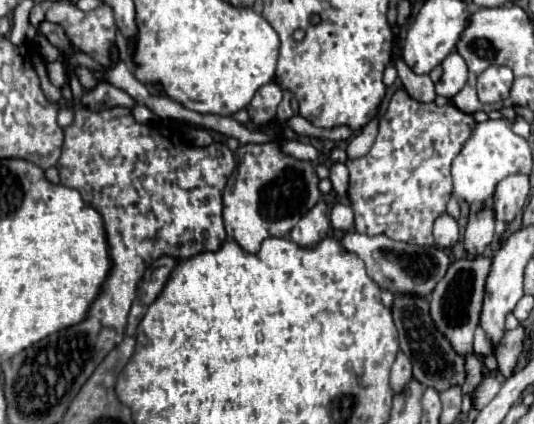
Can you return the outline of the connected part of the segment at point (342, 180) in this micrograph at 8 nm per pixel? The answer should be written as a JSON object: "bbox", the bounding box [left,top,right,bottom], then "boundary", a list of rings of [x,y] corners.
{"bbox":[330,163,348,195],"boundary":[[[334,163],[330,167],[330,181],[338,195],[346,195],[348,191],[348,169],[344,163]]]}

